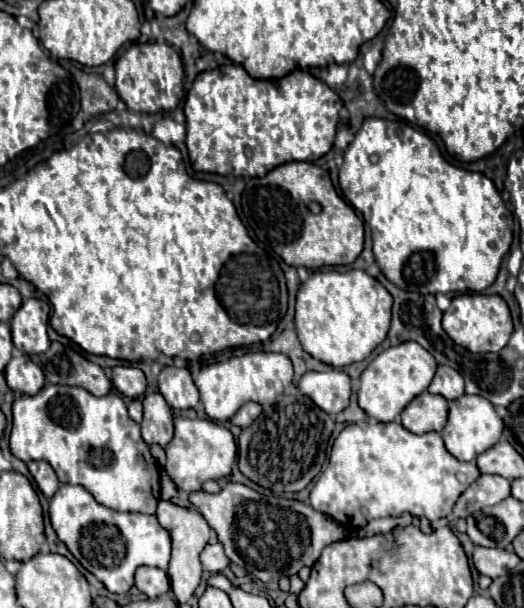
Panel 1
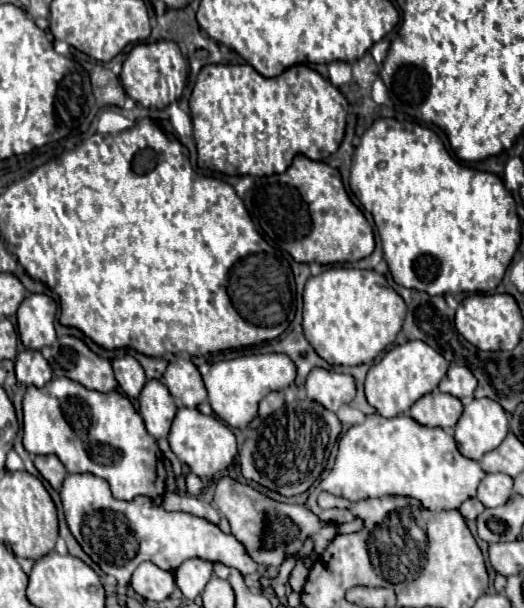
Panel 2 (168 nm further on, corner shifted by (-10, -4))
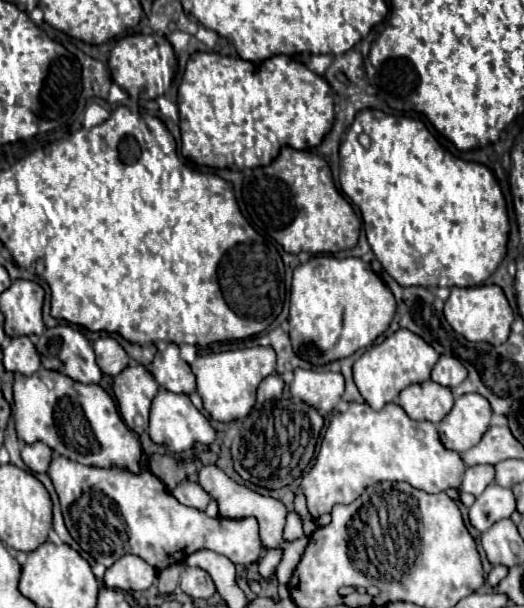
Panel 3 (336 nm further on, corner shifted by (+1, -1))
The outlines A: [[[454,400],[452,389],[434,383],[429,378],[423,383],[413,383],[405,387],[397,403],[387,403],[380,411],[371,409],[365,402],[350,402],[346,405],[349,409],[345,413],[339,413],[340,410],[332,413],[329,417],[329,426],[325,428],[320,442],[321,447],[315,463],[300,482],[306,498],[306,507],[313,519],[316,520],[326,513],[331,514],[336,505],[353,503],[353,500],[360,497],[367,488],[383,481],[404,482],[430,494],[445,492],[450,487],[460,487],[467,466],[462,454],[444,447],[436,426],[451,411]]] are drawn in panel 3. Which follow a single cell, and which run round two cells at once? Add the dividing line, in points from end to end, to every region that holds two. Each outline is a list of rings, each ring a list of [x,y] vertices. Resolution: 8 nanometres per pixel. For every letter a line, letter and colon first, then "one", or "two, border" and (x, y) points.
A: two, border (397, 402), (411, 418), (426, 419), (436, 423)

